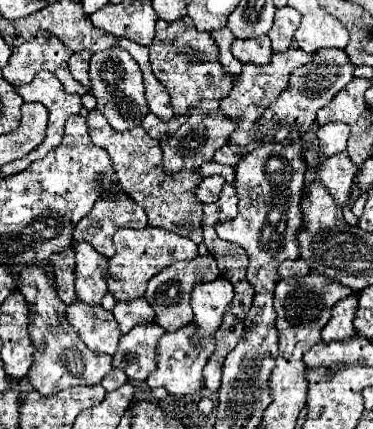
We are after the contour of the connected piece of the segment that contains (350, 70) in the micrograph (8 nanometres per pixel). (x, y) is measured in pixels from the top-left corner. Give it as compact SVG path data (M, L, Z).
M322 48L316 52L314 60L306 66L300 66L290 74L288 88L278 96L276 102L264 112L264 120L284 120L292 130L298 130L298 136L304 136L316 122L316 112L326 106L338 90L342 90L354 78L354 66L348 62L344 50Z

